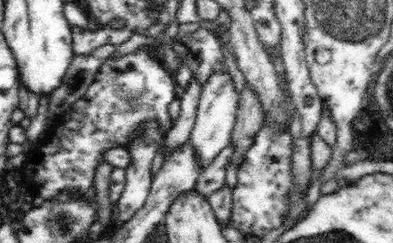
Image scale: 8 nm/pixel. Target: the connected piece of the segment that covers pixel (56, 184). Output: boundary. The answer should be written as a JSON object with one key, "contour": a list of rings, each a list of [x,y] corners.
{"contour":[[[137,48],[133,54],[123,59],[107,59],[101,65],[84,96],[71,106],[69,112],[47,127],[45,136],[41,136],[37,146],[25,153],[25,162],[19,170],[20,184],[32,195],[39,194],[43,199],[58,195],[61,191],[69,191],[71,195],[92,197],[95,195],[95,190],[88,190],[88,188],[94,187],[96,167],[101,162],[105,162],[104,152],[113,147],[127,148],[128,144],[140,133],[140,126],[149,119],[161,125],[162,136],[168,134],[173,126],[168,106],[175,98],[179,98],[179,86],[175,77],[169,70],[165,70],[165,66],[161,66],[157,59],[154,60],[146,48]]]}

